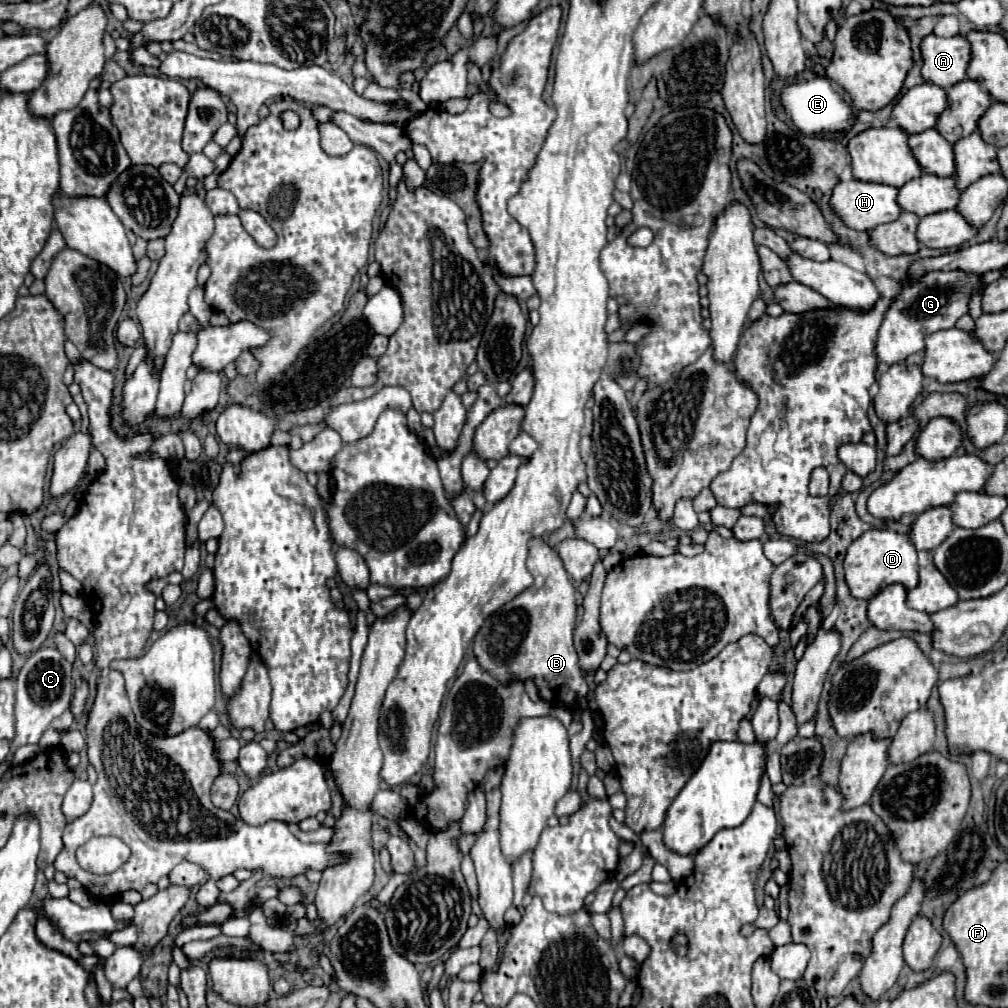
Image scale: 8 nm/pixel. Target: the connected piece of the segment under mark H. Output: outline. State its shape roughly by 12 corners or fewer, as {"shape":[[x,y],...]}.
{"shape":[[839,182],[831,206],[853,230],[899,218],[899,188]]}

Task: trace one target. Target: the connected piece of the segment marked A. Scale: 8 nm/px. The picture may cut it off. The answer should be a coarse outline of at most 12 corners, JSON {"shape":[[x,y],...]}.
{"shape":[[965,36],[921,42],[921,76],[951,88],[967,76]]}

